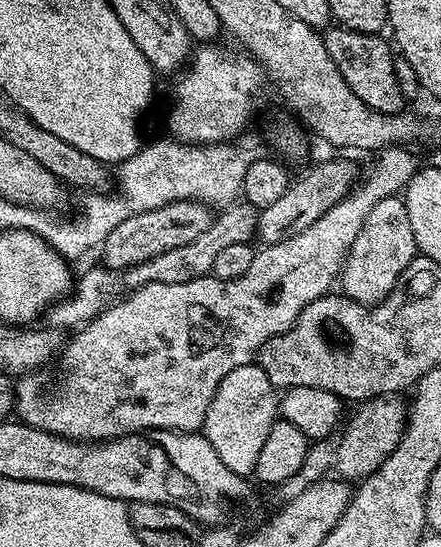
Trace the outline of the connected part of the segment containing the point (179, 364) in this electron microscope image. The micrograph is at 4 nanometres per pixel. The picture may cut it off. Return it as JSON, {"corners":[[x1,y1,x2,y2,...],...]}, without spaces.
{"corners":[[405,146,385,147,384,150,377,152,374,168,367,177,352,191,341,199,320,221,312,221,304,233,296,233,296,237,288,237,288,241,280,241,263,246,255,250,252,265,248,265,248,270,240,277,235,279,218,279,214,274,202,275,199,279,192,281,183,281,180,284,148,284,144,285,138,291,127,295,125,299,119,300,114,306,100,313,96,319,91,320,86,326,73,332,74,340,67,342,61,348,57,356,56,364,58,367,51,366,49,369,39,369,33,373,27,373,17,380,17,406,16,415,21,422,27,427,35,427,44,433,52,433,60,436,61,439,73,439,75,441,105,441,107,439,117,439,120,435,137,435,139,433,149,432,151,429,161,429,164,431,176,431,179,433,198,433,203,430,205,415,209,411,209,405,213,401,217,387,224,377,236,369,238,366,248,366,255,362,256,356,262,350,262,346,272,337,287,331,300,317,300,313,312,301,316,301,320,296,327,294,330,287,335,286,336,280,341,276,343,266,346,262,346,256,349,255,360,229,364,225,364,217,372,213,372,205,379,201,384,201,384,197,398,195,407,185,408,181,415,175,420,166,420,160,413,155,413,150]]}

